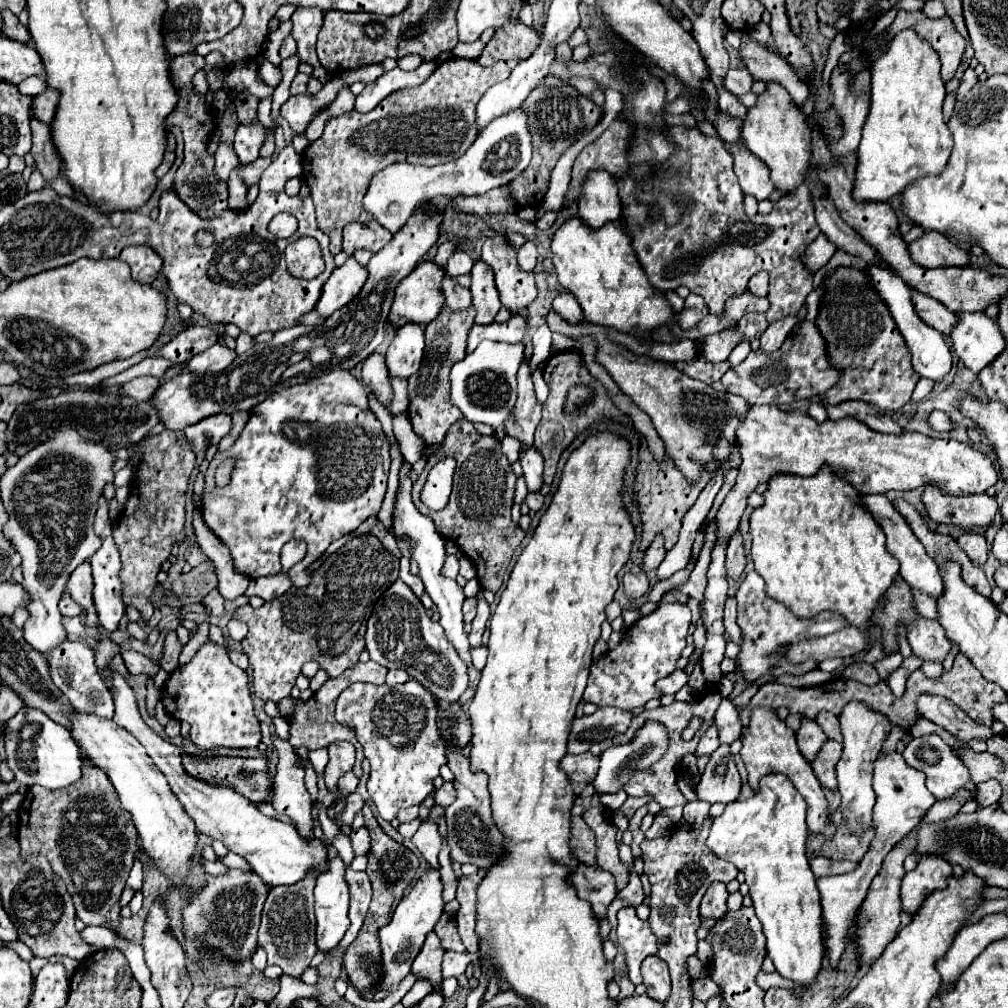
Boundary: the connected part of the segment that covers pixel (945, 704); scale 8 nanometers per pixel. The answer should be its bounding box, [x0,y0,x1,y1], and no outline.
[918,696,996,742]

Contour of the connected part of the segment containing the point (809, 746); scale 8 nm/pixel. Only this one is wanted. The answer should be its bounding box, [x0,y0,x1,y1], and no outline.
[796,718,828,764]

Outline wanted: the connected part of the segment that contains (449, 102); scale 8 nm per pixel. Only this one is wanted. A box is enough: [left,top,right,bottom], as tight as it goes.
[304,58,510,256]

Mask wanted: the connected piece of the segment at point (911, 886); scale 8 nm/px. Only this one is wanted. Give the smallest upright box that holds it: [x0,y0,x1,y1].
[900,856,952,916]

